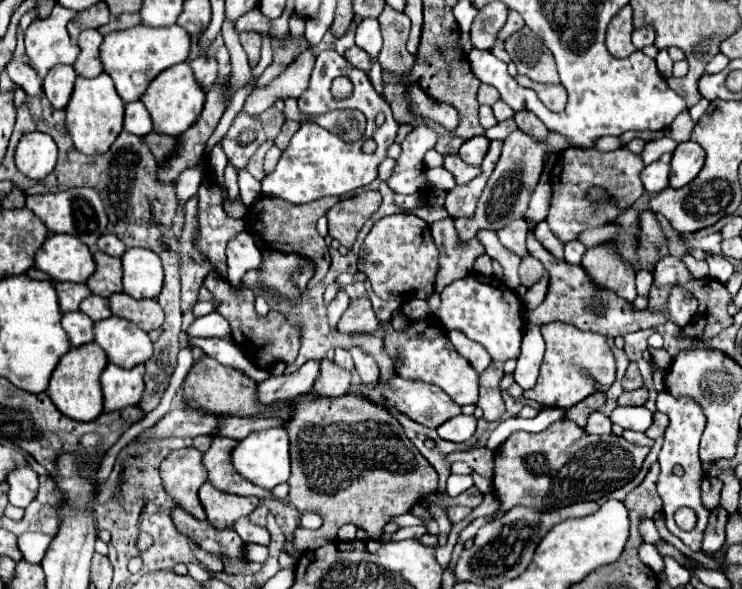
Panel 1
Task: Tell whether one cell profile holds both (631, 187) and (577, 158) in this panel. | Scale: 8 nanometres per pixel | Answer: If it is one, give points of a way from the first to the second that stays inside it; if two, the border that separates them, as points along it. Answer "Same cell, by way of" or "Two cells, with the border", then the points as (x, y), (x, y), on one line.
Same cell, by way of (600, 170)

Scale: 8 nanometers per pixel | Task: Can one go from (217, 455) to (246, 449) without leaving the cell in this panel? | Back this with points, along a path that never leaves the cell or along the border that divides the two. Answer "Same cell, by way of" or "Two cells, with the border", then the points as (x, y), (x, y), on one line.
Two cells, with the border (238, 442), (236, 447), (232, 448), (230, 456), (228, 456), (232, 470), (235, 470), (254, 486), (262, 487), (264, 490), (271, 490)

